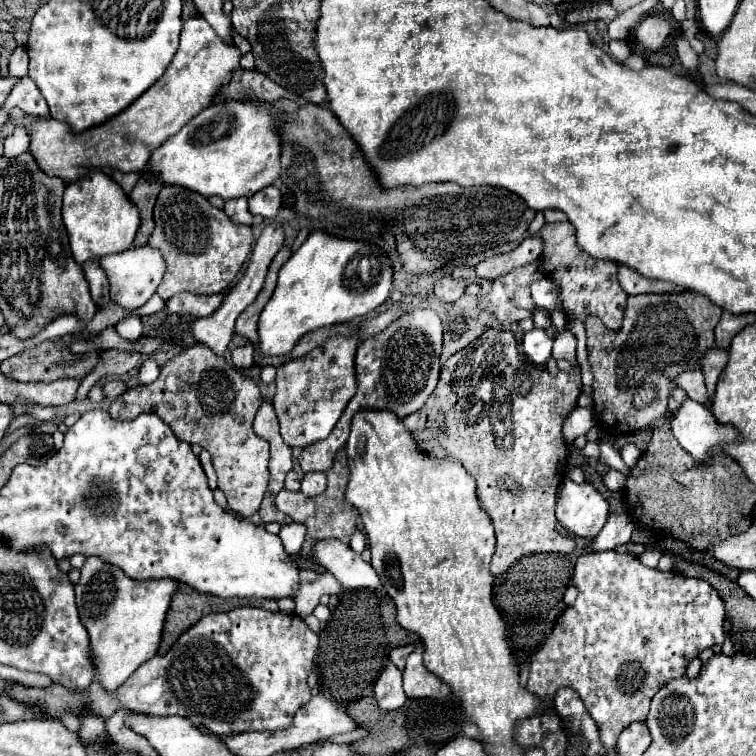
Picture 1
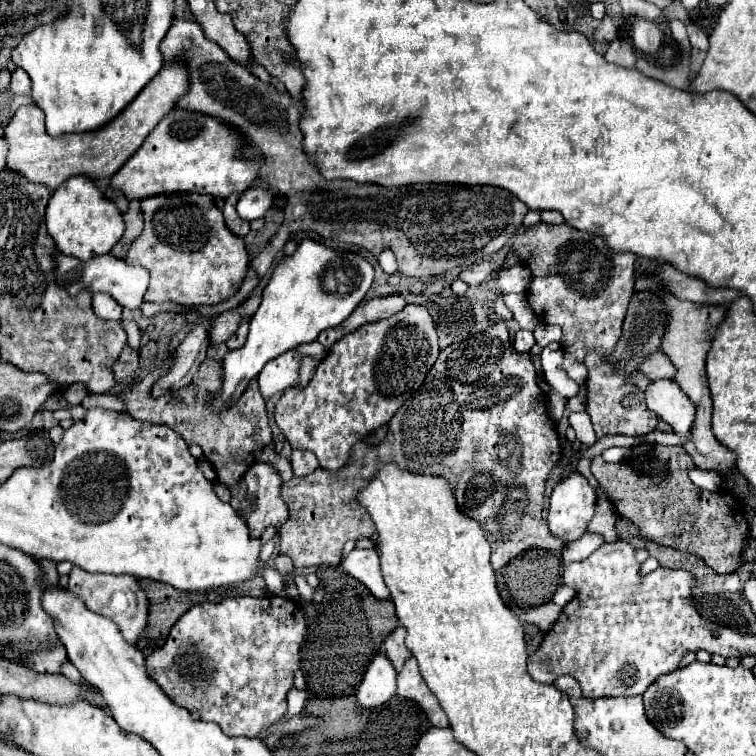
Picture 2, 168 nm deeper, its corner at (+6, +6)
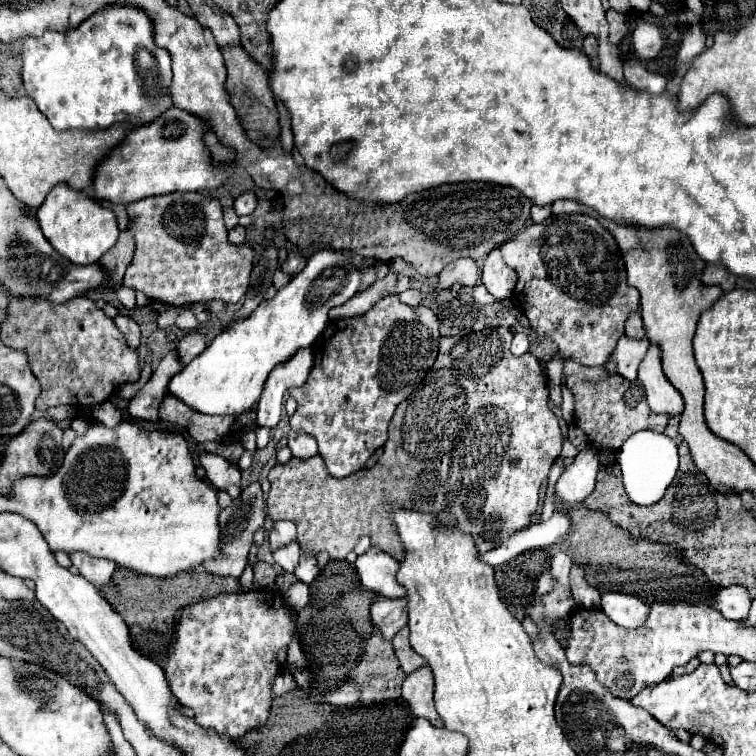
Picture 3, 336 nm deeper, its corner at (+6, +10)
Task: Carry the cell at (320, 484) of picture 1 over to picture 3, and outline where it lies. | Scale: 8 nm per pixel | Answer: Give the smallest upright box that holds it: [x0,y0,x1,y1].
[288,430,318,460]

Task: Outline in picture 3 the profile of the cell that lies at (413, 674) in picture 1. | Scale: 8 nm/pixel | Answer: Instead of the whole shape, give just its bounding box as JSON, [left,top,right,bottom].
[402,666,442,726]

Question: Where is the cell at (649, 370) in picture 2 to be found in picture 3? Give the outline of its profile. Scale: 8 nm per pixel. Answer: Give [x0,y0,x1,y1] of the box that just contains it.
[612,336,648,380]

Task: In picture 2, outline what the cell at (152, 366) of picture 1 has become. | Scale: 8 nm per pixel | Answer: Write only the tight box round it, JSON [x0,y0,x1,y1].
[121,320,141,351]

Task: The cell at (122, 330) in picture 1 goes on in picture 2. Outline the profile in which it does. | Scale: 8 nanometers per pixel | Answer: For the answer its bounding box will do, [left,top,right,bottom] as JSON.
[92,292,122,320]

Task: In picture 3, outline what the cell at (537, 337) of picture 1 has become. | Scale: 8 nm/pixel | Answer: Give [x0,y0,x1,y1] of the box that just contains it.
[512,332,530,356]

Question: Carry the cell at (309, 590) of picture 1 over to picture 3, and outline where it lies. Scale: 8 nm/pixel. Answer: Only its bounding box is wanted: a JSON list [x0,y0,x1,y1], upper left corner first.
[270,522,296,552]

